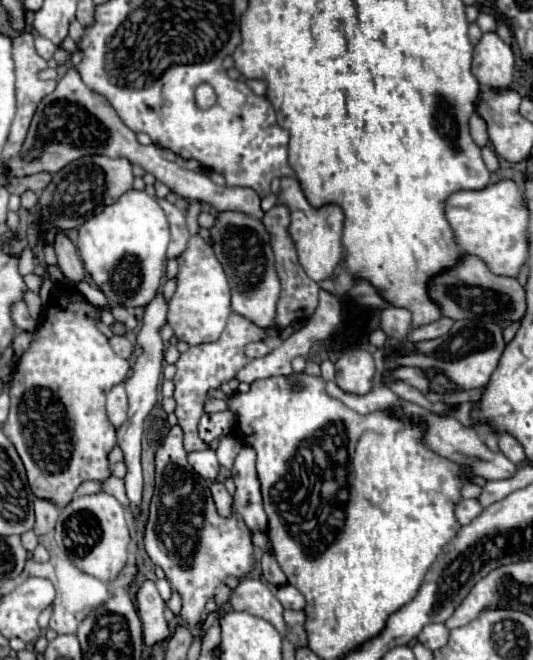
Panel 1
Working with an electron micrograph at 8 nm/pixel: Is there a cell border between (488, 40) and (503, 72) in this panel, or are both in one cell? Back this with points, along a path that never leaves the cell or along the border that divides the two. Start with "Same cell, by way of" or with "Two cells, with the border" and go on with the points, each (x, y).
Same cell, by way of (504, 67)

